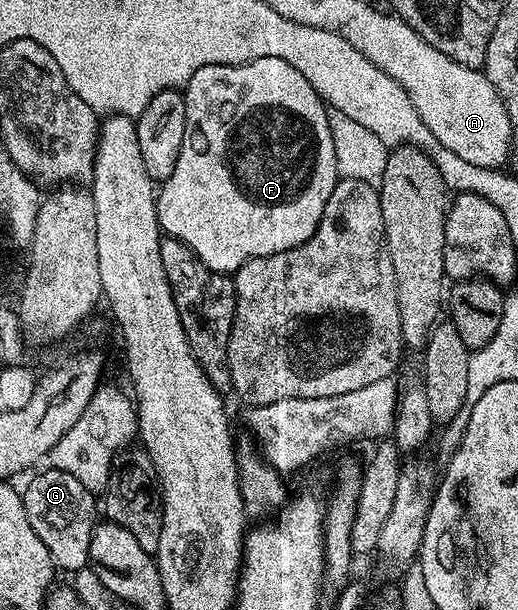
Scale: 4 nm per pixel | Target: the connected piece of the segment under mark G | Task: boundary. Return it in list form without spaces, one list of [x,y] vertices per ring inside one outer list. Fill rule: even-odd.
[[[47,469],[42,471],[21,492],[22,504],[28,525],[44,541],[50,560],[59,572],[73,573],[81,571],[89,564],[90,546],[94,524],[100,515],[100,507],[94,504],[95,492],[84,489],[72,473]]]

